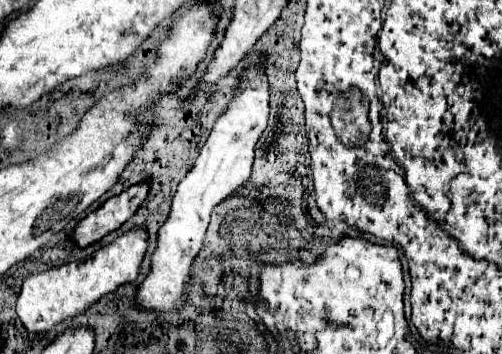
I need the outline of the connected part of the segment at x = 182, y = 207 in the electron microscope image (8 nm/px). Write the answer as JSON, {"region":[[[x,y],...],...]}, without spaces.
{"region":[[[261,63],[245,69],[241,75],[241,91],[235,93],[233,101],[225,113],[217,119],[207,143],[201,147],[201,153],[193,169],[179,183],[177,193],[171,203],[171,213],[161,225],[157,235],[157,247],[151,255],[151,271],[145,281],[135,291],[135,307],[145,311],[173,311],[183,301],[185,283],[195,257],[199,255],[209,225],[209,217],[215,205],[235,195],[249,177],[253,167],[253,149],[261,133],[267,127],[269,117],[269,83],[261,71]]]}

